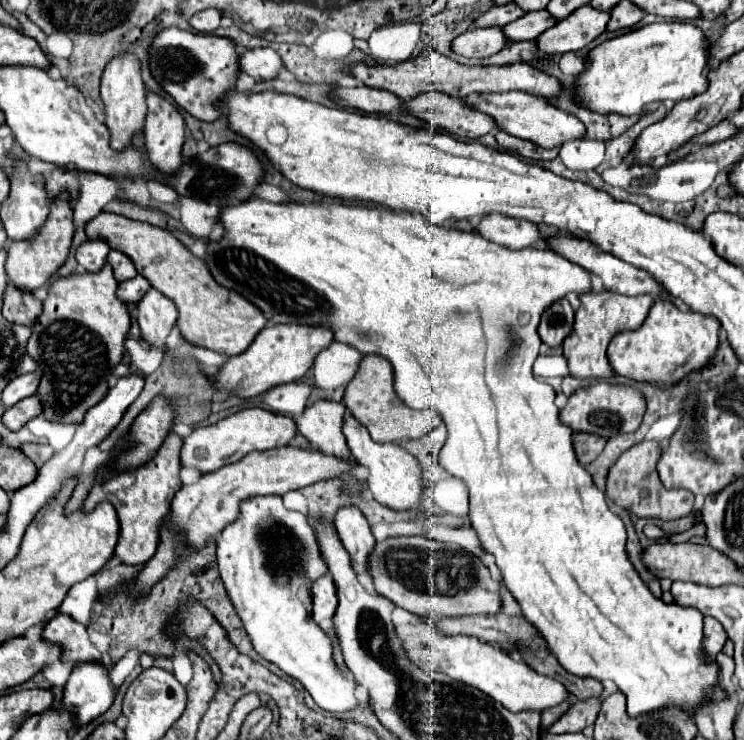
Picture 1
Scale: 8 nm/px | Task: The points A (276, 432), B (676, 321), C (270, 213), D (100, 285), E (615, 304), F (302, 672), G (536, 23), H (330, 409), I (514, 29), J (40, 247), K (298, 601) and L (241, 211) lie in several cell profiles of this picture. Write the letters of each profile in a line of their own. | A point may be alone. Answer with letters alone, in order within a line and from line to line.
A
B
C L
D
E
F K
G I
H
J

